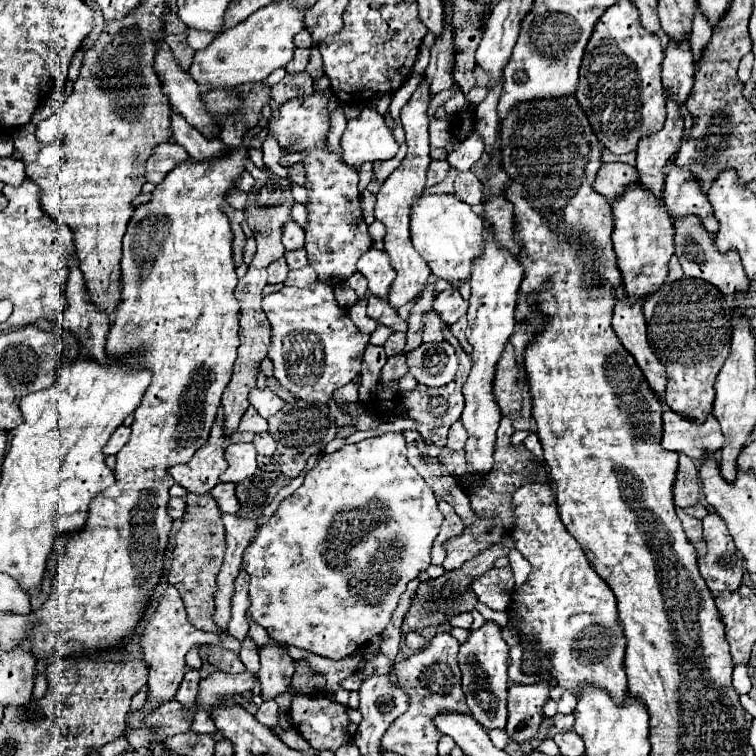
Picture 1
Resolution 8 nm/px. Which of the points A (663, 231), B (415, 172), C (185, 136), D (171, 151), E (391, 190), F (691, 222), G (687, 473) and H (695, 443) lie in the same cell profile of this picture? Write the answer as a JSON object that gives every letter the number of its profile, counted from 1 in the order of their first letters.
{"A":1,"B":2,"C":3,"D":4,"E":2,"F":5,"G":6,"H":7}

